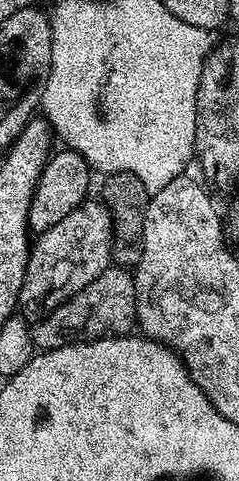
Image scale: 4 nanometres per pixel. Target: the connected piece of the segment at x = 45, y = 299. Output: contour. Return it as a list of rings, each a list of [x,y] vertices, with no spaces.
[[[88,200],[69,212],[61,224],[53,224],[53,228],[42,231],[36,238],[39,239],[34,239],[31,255],[27,257],[27,271],[19,293],[22,313],[31,320],[39,320],[53,313],[62,302],[81,292],[81,288],[112,265],[111,211],[102,201]]]

